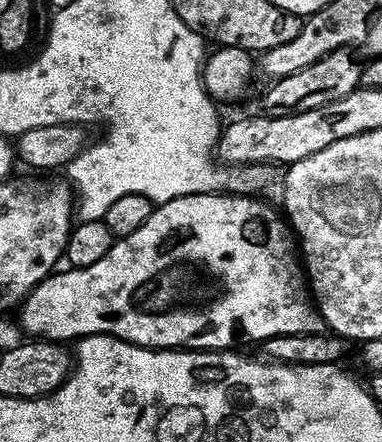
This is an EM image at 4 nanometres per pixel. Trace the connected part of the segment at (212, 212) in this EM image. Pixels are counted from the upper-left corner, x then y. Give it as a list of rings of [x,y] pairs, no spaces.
[[[198,193],[197,195],[185,195],[184,197],[175,197],[171,201],[164,201],[156,204],[151,210],[149,219],[141,227],[137,227],[137,231],[133,231],[133,235],[128,237],[120,237],[116,240],[113,247],[109,247],[109,255],[104,255],[102,259],[97,259],[97,263],[92,263],[90,267],[81,267],[80,269],[72,269],[70,267],[64,268],[64,273],[60,271],[52,272],[51,276],[43,280],[35,290],[23,300],[23,304],[18,306],[17,314],[19,313],[19,325],[24,329],[26,336],[31,339],[42,339],[44,341],[58,341],[60,343],[71,343],[76,339],[85,337],[92,337],[98,333],[105,333],[108,337],[119,337],[122,341],[128,341],[130,345],[142,345],[145,349],[193,349],[196,351],[227,351],[235,345],[238,341],[256,341],[262,343],[268,341],[271,337],[277,335],[289,335],[290,333],[322,333],[325,326],[323,318],[319,316],[318,312],[313,308],[312,302],[309,300],[309,286],[306,280],[299,279],[295,285],[295,265],[297,269],[297,245],[289,236],[288,226],[285,224],[284,218],[281,216],[280,210],[275,209],[263,199],[256,199],[254,197],[240,197],[230,193]]]

